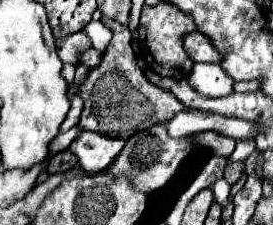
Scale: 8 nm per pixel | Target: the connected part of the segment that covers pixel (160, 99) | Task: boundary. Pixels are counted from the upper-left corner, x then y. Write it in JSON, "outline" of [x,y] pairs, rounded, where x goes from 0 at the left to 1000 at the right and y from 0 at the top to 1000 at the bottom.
{"outline":[[[374,71],[374,107],[388,107],[410,133],[410,178],[374,231],[374,267],[359,302],[330,302],[315,356],[278,382],[256,373],[256,409],[286,418],[308,444],[308,489],[286,533],[286,569],[337,578],[381,604],[484,604],[505,578],[549,569],[579,533],[623,533],[645,498],[659,498],[674,471],[623,427],[623,409],[549,373],[527,338],[527,320],[498,284],[498,249],[484,222],[484,142],[469,116],[432,107],[425,89],[403,89]]]}

